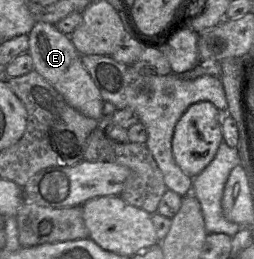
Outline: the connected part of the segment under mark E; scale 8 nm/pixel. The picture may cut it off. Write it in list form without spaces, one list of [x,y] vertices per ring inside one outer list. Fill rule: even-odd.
[[[37,21],[29,33],[28,52],[32,57],[34,70],[55,88],[71,107],[97,121],[103,117],[105,101],[68,35],[61,33],[55,24]]]

